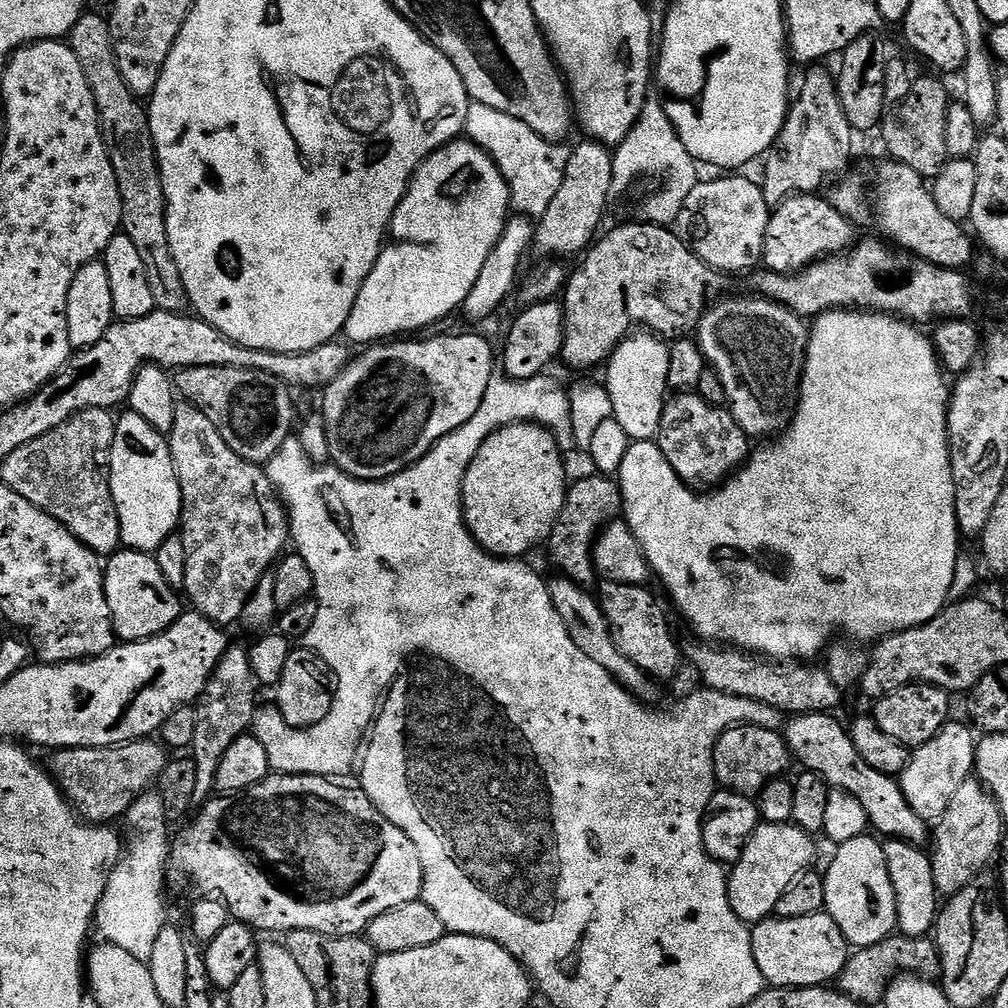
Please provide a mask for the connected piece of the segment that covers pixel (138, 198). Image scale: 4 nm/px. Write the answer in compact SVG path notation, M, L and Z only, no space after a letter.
M103 15L81 16L72 27L70 43L74 54L78 56L78 62L82 64L82 74L86 76L86 82L94 94L100 115L100 133L104 135L104 145L114 166L114 178L118 178L118 190L122 194L120 222L123 235L134 242L146 266L157 309L161 312L183 313L189 307L188 295L178 262L174 262L174 254L170 250L170 238L166 230L168 203L164 197L160 164L156 161L156 147L150 134L145 105L128 89L118 70L110 26Z

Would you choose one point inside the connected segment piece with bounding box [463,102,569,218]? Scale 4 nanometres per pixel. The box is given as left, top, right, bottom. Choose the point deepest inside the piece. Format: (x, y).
(533, 167)

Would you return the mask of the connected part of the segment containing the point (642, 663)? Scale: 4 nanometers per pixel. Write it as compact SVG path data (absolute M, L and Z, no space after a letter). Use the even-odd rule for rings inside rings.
M603 581L599 585L598 599L600 609L606 614L608 627L612 630L614 646L634 666L638 666L645 674L657 682L672 680L680 672L682 664L682 648L676 645L672 637L672 628L668 625L668 616L656 596L648 586L626 586L622 582Z

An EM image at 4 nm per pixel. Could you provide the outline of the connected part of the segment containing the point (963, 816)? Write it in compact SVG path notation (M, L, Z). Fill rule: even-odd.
M970 778L958 786L946 814L935 821L934 835L930 840L932 857L932 877L936 883L937 893L947 898L958 894L970 882L974 882L985 871L992 859L997 859L996 851L1004 840L1006 821L1002 818L996 799L988 793L987 788L975 778Z

